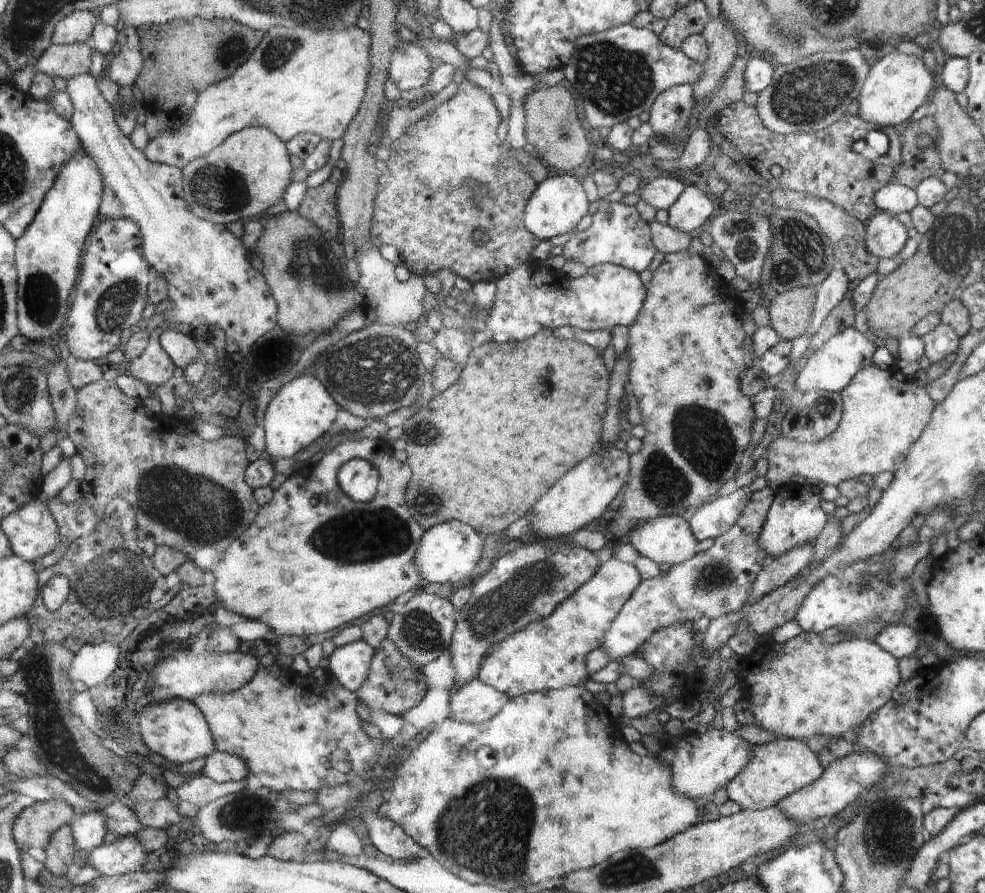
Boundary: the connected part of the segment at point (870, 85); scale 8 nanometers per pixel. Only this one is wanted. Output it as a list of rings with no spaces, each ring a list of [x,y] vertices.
[[[896,51],[883,56],[869,68],[868,76],[860,88],[856,98],[857,115],[866,123],[878,127],[894,127],[906,122],[914,110],[930,101],[934,91],[932,75],[926,69],[922,58],[916,55],[905,55]]]

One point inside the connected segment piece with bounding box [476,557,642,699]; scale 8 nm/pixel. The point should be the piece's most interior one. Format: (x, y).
(549, 654)

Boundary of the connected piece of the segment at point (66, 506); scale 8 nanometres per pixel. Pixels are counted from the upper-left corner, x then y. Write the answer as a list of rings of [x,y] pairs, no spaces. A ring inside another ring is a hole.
[[[54,497],[46,504],[59,525],[61,538],[60,544],[56,546],[54,551],[34,562],[36,568],[41,571],[44,568],[55,568],[70,543],[81,536],[90,534],[98,519],[90,505],[87,505],[84,500],[78,500],[76,503],[65,503],[58,497]]]

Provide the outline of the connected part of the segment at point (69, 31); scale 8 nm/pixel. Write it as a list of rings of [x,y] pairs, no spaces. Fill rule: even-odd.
[[[74,11],[56,26],[53,41],[57,45],[84,44],[93,34],[95,24],[96,18],[90,11]]]

